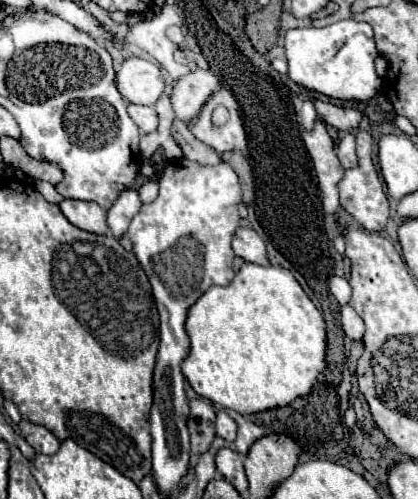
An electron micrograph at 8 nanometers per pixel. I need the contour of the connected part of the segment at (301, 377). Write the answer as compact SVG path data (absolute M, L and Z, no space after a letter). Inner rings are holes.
M242 264L232 284L208 288L188 310L186 330L190 336L190 354L182 364L182 372L190 386L202 398L240 414L256 414L288 406L292 400L306 396L318 382L318 374L326 370L324 316L306 296L292 272L280 266Z

